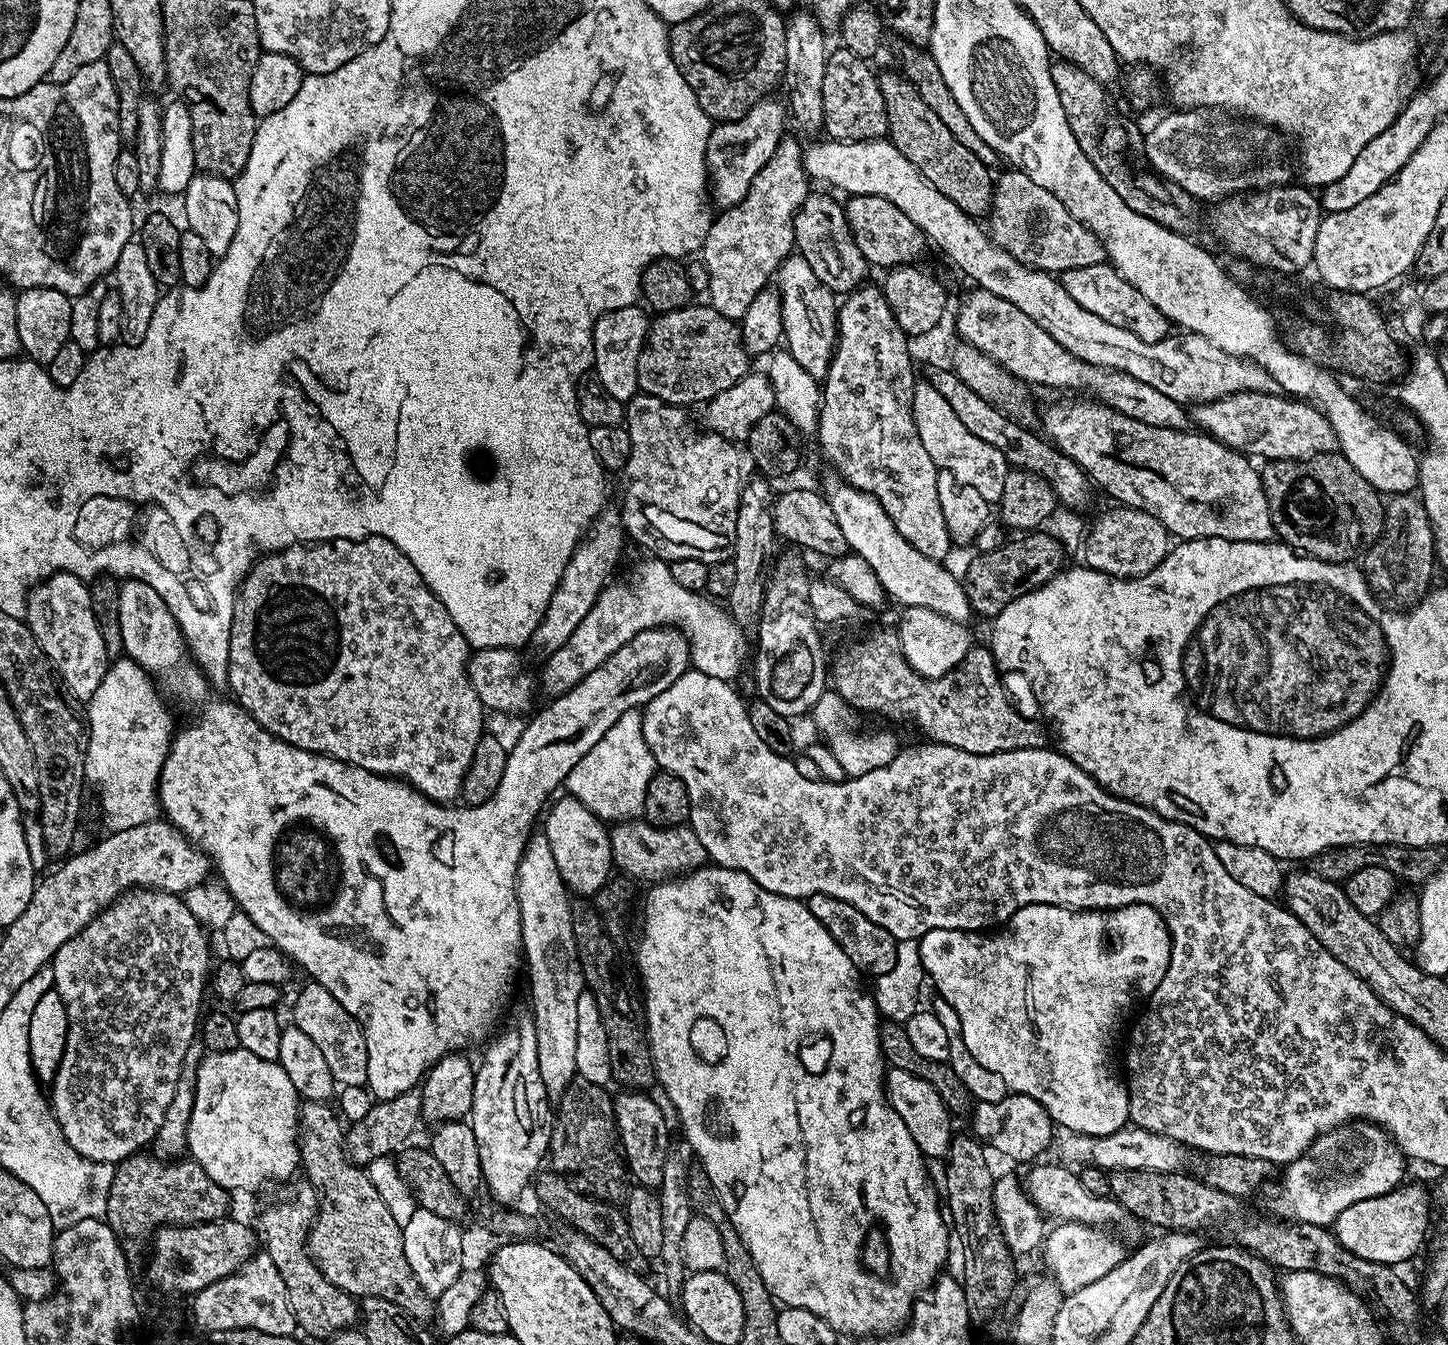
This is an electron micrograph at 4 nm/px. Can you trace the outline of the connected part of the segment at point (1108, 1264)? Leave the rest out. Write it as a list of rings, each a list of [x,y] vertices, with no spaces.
[[[1060,1222],[1055,1225],[1056,1229],[1049,1231],[1045,1235],[1042,1253],[1044,1252],[1044,1264],[1048,1267],[1048,1272],[1051,1279],[1054,1281],[1057,1288],[1061,1293],[1067,1294],[1080,1290],[1082,1287],[1087,1286],[1090,1282],[1096,1282],[1098,1279],[1105,1277],[1109,1274],[1126,1257],[1126,1249],[1120,1244],[1115,1244],[1110,1237],[1107,1236],[1107,1231],[1101,1230],[1099,1227],[1090,1224],[1074,1224],[1071,1222]]]

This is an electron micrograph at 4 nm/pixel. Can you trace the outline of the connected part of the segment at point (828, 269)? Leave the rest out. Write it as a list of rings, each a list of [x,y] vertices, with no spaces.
[[[813,191],[792,220],[795,251],[810,264],[820,282],[835,294],[847,294],[861,287],[869,279],[869,262],[855,245],[845,216],[845,205],[835,200],[827,191]]]

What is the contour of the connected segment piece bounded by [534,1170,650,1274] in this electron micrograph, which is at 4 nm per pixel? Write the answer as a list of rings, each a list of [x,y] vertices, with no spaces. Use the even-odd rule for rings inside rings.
[[[551,1170],[541,1171],[535,1177],[534,1192],[535,1188],[537,1194],[540,1195],[541,1202],[550,1211],[557,1212],[568,1223],[565,1225],[569,1229],[586,1234],[594,1242],[598,1242],[598,1246],[610,1250],[610,1254],[614,1254],[614,1258],[618,1258],[618,1262],[622,1262],[622,1266],[626,1266],[626,1270],[634,1270],[641,1274],[647,1273],[646,1270],[650,1264],[649,1257],[644,1256],[642,1250],[638,1250],[638,1246],[630,1234],[630,1222],[626,1222],[624,1217],[623,1207],[582,1194],[565,1176]]]

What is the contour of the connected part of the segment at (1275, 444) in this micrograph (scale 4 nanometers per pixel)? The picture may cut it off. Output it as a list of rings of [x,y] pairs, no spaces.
[[[1275,391],[1235,392],[1233,396],[1223,396],[1221,400],[1205,400],[1197,403],[1191,409],[1190,415],[1197,429],[1215,437],[1227,448],[1234,448],[1237,452],[1243,452],[1252,458],[1264,456],[1265,461],[1305,460],[1323,452],[1335,452],[1338,448],[1336,435],[1330,422],[1316,409],[1315,404],[1287,394],[1277,394]]]

